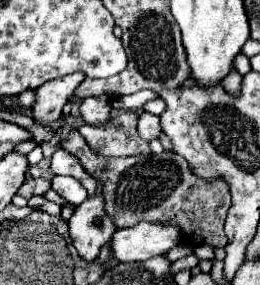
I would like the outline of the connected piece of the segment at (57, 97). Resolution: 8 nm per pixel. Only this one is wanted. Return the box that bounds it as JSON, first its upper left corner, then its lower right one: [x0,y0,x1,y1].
[34,73,86,125]

